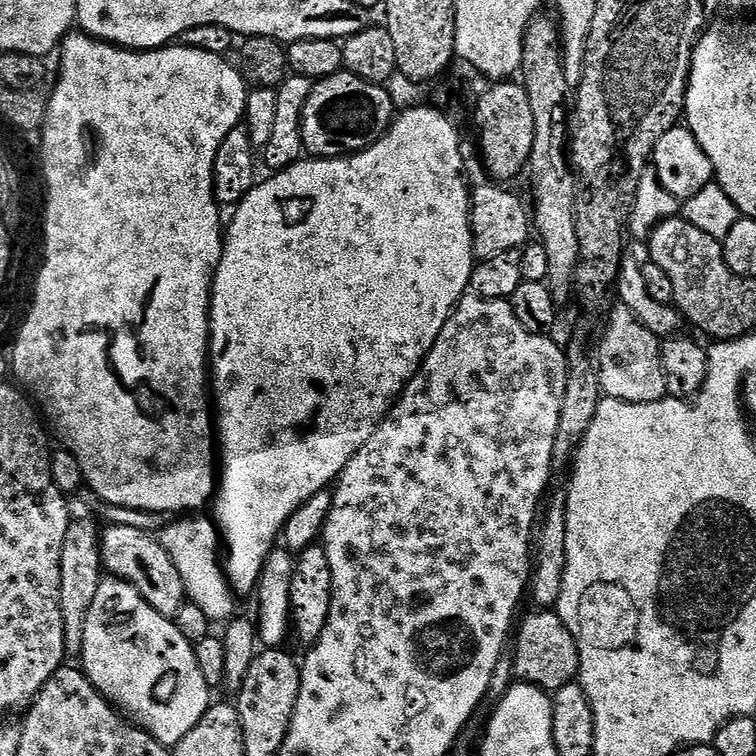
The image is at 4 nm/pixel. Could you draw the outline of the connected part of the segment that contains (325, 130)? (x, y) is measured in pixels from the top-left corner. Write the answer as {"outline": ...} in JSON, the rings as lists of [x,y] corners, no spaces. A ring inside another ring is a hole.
{"outline":[[[347,70],[315,81],[302,110],[300,137],[304,143],[303,151],[312,158],[327,158],[341,155],[342,150],[355,149],[361,142],[371,141],[393,115],[392,96],[388,90],[387,87],[353,76]]]}

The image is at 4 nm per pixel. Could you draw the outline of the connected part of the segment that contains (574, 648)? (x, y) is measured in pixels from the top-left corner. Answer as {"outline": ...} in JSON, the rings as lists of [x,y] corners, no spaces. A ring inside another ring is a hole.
{"outline":[[[535,611],[521,624],[519,621],[514,632],[514,643],[510,648],[510,659],[515,675],[523,683],[532,684],[535,688],[542,688],[545,692],[554,694],[562,686],[577,679],[580,670],[580,651],[576,639],[570,634],[559,611]]]}

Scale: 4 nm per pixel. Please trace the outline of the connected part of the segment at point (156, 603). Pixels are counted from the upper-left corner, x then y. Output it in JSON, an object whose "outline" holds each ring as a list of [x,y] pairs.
{"outline":[[[116,524],[113,528],[103,529],[100,542],[100,555],[103,567],[108,567],[113,577],[118,580],[127,580],[142,594],[142,598],[158,614],[172,618],[183,604],[186,604],[182,574],[174,566],[174,558],[166,554],[155,535],[143,532],[132,524]]]}

